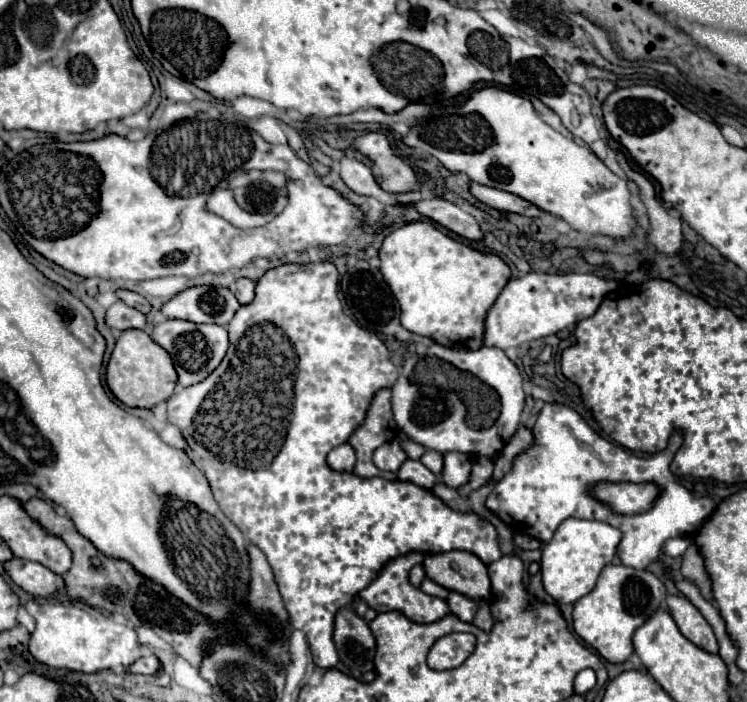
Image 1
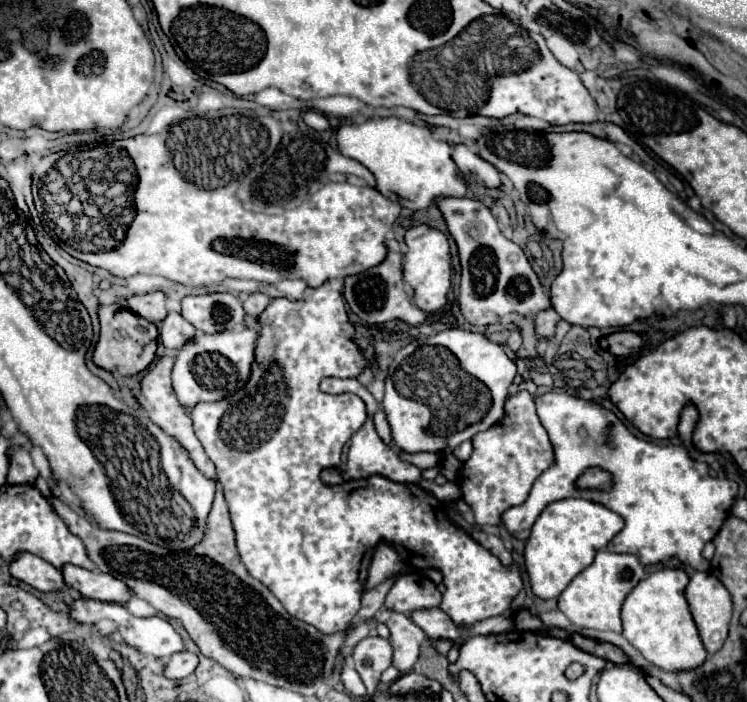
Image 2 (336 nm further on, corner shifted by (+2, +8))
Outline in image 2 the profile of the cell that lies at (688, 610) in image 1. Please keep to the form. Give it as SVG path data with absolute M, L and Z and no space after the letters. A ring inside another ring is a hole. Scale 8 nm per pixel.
M693 572L685 588L685 598L705 650L709 654L715 654L723 646L729 630L731 620L729 592L709 572Z

